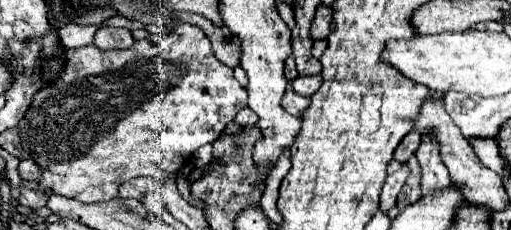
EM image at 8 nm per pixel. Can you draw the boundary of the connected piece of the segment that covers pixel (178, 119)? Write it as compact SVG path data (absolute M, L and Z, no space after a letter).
M184 23L176 29L172 29L168 35L150 35L142 41L136 41L128 51L100 51L96 45L86 45L86 47L78 47L78 49L68 49L66 51L66 67L62 69L60 73L60 79L54 83L54 85L48 85L44 89L40 89L36 95L34 95L34 101L30 105L30 109L26 111L24 119L18 123L20 127L20 139L22 139L22 147L24 151L36 161L36 165L40 167L42 171L42 177L38 181L38 189L24 189L20 191L20 197L18 201L26 207L32 207L32 209L40 209L46 205L48 197L58 193L58 195L64 195L64 197L72 197L72 199L78 199L82 203L96 203L96 201L108 201L108 199L114 199L118 195L118 189L124 181L128 179L134 179L134 177L142 177L142 175L150 175L150 177L166 177L170 175L172 171L180 169L184 161L188 161L192 157L192 153L206 145L206 143L212 143L216 141L216 137L220 137L220 133L226 129L226 125L234 119L234 115L246 107L246 101L248 101L248 93L246 89L234 79L234 73L230 67L226 67L224 63L220 63L212 49L210 49L210 41L208 37L204 35L204 31L200 31L198 27L190 25L190 23Z

